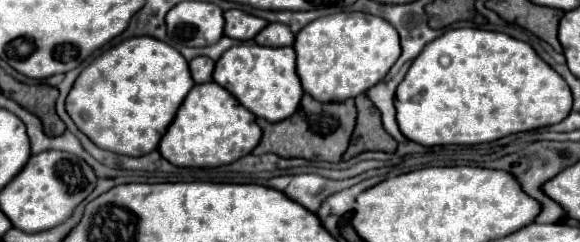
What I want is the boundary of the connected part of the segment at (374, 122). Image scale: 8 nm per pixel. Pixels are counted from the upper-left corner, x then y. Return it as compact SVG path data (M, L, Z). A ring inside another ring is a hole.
M365 95L355 97L355 105L357 105L357 113L359 113L357 127L353 131L351 145L349 145L349 151L345 153L345 159L351 159L353 155L359 155L363 151L395 153L397 141L383 129L377 107Z

